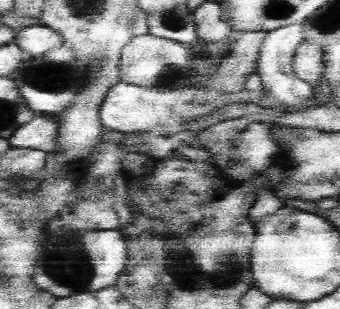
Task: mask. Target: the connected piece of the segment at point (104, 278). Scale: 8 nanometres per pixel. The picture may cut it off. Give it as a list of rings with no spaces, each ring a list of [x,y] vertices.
[[[121,231],[83,233],[81,247],[95,271],[89,289],[103,289],[113,285],[125,271],[129,259],[127,236],[121,235]]]

